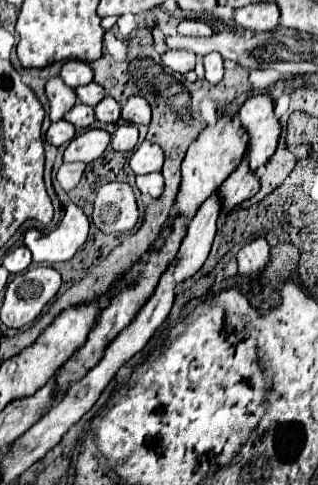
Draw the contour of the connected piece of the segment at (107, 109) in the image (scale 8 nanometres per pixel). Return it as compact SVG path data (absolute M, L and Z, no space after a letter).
M105 97L99 105L95 105L95 117L101 123L117 123L121 119L119 115L119 103L111 97Z

